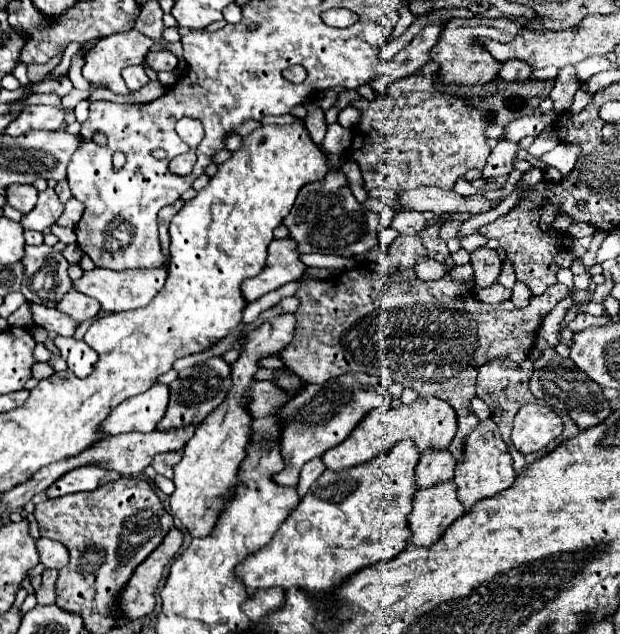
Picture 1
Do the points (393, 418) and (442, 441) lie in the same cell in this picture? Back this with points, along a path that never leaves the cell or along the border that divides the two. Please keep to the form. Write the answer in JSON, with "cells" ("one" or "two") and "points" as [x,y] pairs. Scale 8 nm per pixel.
{"cells":"one","points":[[420,418],[433,436]]}

